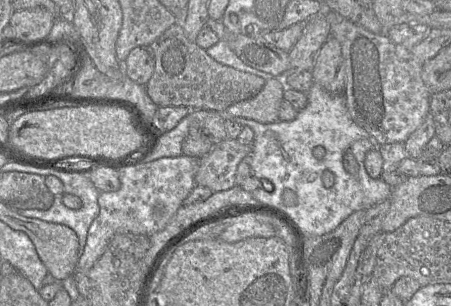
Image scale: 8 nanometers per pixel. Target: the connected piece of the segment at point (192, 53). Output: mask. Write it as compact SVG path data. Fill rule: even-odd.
M182 23L170 26L151 45L155 69L146 92L158 107L185 106L189 109L225 111L231 105L256 96L266 80L223 65L186 37Z

